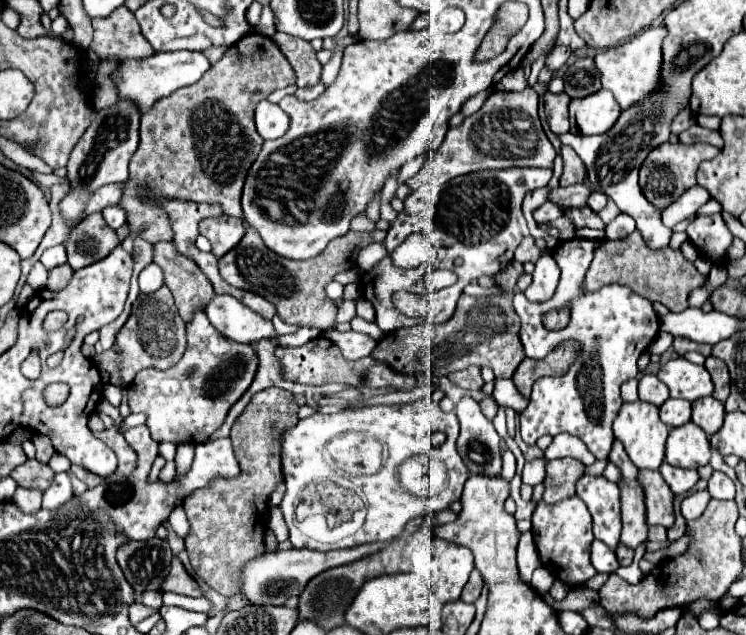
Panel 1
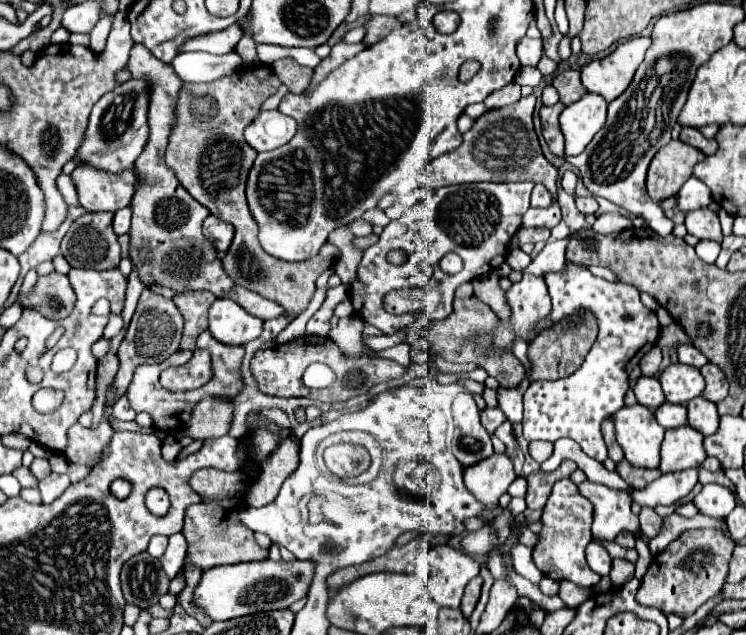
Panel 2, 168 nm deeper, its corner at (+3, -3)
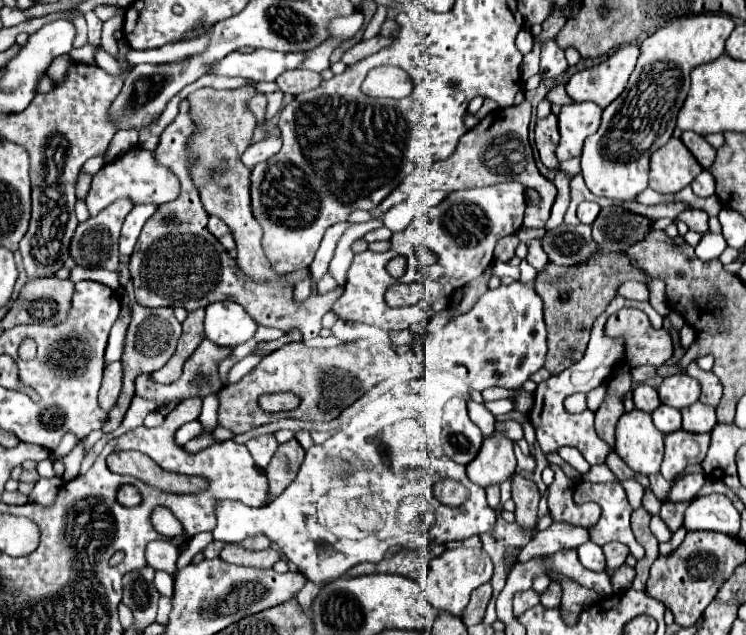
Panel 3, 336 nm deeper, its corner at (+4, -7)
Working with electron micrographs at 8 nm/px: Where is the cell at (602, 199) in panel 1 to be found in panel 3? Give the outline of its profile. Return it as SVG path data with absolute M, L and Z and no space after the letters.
M584 201L584 203L578 205L578 219L580 219L582 223L592 225L594 219L598 217L598 213L600 213L600 207L598 207L598 203L594 203L594 201Z

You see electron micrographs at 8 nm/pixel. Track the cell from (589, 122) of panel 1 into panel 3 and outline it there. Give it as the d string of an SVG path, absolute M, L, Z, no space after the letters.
M570 103L562 107L558 115L560 145L556 149L558 161L578 157L582 153L584 139L590 137L600 127L602 107L594 103Z

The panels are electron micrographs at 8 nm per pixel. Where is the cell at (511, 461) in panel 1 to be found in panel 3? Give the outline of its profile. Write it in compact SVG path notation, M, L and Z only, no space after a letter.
M468 401L468 415L482 429L484 437L492 437L494 435L494 425L492 425L494 423L494 415L482 403Z

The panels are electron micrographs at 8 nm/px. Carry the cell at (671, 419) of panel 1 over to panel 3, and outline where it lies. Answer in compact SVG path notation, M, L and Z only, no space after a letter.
M660 405L660 407L652 413L652 419L654 419L656 429L660 429L664 435L668 435L670 431L682 429L682 415L680 415L680 411L674 409L674 407Z

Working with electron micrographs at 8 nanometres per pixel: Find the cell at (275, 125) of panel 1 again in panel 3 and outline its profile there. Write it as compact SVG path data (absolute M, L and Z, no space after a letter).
M270 133L270 135L266 135L264 139L252 143L252 145L246 149L246 153L242 155L242 163L252 169L256 163L266 161L266 159L270 159L272 155L276 155L276 153L280 151L280 147L282 147L280 135L272 135L272 133Z

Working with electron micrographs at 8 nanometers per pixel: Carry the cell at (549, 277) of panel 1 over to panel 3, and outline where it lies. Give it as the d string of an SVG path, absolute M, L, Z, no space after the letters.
M514 281L510 285L500 285L498 289L488 291L474 309L466 315L456 317L438 333L426 333L424 336L425 364L422 377L460 377L476 391L486 387L506 387L518 389L522 383L544 365L546 355L546 325L544 325L544 305L538 293L528 283Z

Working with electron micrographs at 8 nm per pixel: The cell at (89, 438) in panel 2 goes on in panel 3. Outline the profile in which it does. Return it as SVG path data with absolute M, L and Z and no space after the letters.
M64 433L60 445L56 447L54 453L56 453L56 455L66 455L66 453L70 453L70 451L74 449L76 443L78 443L78 437L74 437L74 433Z

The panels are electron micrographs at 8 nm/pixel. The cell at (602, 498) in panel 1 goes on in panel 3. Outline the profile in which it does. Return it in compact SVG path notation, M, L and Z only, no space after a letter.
M582 481L576 485L574 489L574 501L578 504L585 502L598 503L602 507L602 517L600 521L590 529L590 541L594 541L596 545L606 545L610 541L620 541L620 543L626 543L630 547L630 553L640 561L644 559L644 549L642 545L634 539L632 535L632 529L630 529L630 515L632 515L632 507L626 499L626 493L622 489L620 483L588 483L588 481Z

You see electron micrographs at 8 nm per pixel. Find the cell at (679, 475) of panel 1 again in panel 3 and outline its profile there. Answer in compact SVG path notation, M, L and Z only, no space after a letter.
M692 473L676 479L668 491L668 503L694 499L698 495L702 483L704 483L704 475L692 475Z

